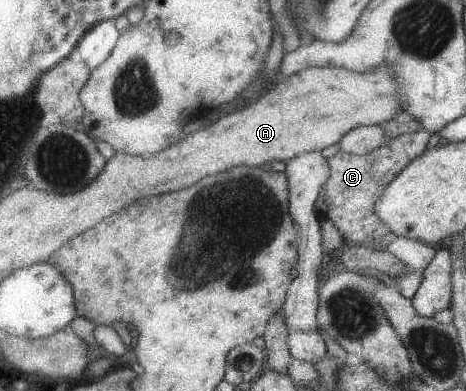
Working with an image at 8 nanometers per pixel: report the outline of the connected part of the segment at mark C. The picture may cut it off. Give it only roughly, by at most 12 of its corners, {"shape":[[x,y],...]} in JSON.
{"shape":[[425,128],[370,154],[338,151],[318,213],[346,245],[392,238],[375,213],[388,185],[428,149]]}

